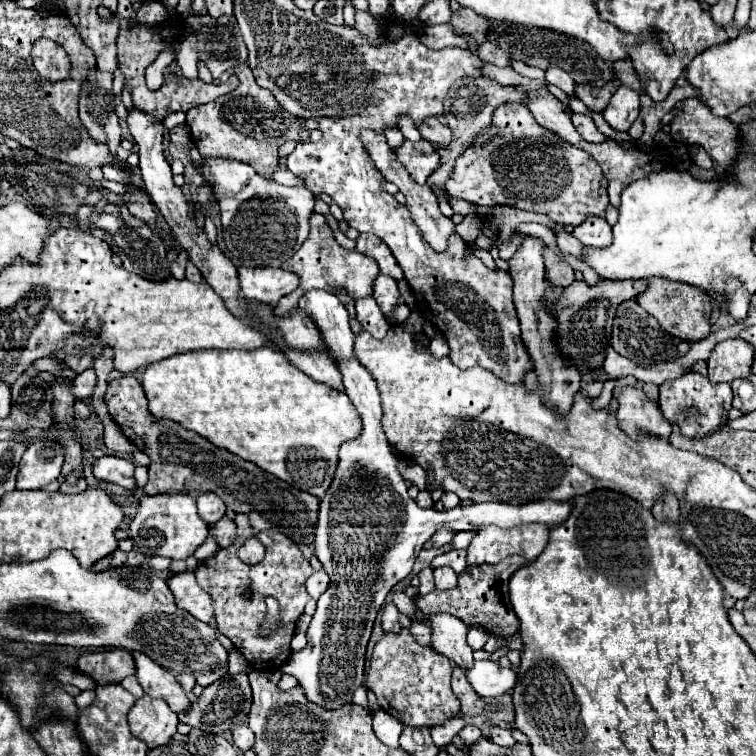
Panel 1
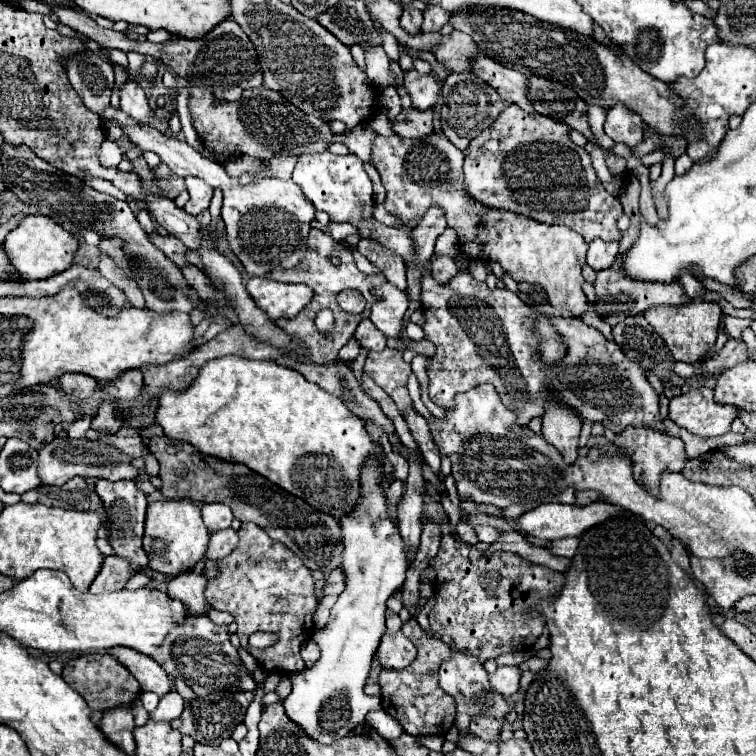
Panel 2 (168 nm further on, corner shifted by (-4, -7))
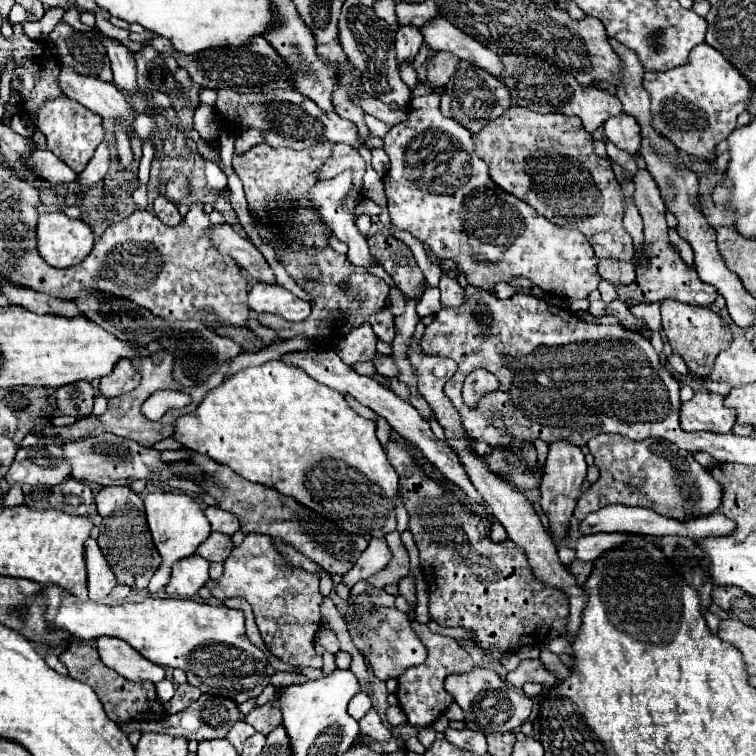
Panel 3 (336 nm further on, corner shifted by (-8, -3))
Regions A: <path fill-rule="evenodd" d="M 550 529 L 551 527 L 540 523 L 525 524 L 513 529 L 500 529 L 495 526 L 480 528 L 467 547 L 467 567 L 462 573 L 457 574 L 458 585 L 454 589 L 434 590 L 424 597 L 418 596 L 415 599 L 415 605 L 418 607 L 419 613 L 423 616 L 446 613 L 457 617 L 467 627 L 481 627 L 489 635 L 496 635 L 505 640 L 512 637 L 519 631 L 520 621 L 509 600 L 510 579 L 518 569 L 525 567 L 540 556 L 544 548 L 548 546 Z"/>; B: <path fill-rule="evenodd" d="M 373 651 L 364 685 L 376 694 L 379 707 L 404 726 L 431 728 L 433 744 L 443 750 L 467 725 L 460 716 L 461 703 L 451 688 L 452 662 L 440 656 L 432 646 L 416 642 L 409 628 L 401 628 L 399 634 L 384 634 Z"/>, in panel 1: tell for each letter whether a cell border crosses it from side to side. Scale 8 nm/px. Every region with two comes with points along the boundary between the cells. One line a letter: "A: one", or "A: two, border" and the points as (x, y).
A: two, border (531, 561), (525, 556), (512, 554), (494, 563), (467, 565)
B: two, border (459, 715), (451, 716), (431, 728)

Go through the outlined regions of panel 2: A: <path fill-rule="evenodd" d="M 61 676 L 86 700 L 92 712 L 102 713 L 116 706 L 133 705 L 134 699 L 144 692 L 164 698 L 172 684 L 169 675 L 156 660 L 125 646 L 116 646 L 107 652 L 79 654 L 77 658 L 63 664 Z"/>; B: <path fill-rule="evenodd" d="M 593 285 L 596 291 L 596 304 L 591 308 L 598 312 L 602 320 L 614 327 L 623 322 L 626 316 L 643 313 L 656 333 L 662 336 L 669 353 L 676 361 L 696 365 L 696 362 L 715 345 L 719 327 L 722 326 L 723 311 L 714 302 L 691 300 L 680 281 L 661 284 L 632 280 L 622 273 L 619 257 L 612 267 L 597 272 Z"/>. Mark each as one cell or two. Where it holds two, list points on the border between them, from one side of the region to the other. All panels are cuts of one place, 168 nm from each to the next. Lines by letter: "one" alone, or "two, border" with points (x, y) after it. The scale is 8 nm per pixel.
A: two, border (106, 653), (110, 653), (129, 671), (138, 682), (140, 693)
B: two, border (690, 299), (679, 304), (656, 304), (649, 307), (643, 313)

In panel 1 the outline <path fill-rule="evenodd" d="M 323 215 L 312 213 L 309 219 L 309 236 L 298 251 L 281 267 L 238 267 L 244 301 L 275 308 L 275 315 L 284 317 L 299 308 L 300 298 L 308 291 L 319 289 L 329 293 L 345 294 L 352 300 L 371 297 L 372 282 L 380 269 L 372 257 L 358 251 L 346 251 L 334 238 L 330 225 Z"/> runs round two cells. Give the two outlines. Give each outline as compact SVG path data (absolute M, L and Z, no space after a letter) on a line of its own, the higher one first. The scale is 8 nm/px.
M312 213L309 219L309 236L298 251L289 257L281 269L291 271L300 277L300 286L290 293L290 296L283 297L275 308L275 315L284 317L290 315L299 308L300 298L308 291L319 289L329 293L345 294L352 297L352 300L371 297L372 282L380 274L380 269L372 257L359 253L358 251L346 251L334 238L330 225L326 223L323 215Z
M238 267L244 301L276 308L283 297L300 286L300 277L281 267Z

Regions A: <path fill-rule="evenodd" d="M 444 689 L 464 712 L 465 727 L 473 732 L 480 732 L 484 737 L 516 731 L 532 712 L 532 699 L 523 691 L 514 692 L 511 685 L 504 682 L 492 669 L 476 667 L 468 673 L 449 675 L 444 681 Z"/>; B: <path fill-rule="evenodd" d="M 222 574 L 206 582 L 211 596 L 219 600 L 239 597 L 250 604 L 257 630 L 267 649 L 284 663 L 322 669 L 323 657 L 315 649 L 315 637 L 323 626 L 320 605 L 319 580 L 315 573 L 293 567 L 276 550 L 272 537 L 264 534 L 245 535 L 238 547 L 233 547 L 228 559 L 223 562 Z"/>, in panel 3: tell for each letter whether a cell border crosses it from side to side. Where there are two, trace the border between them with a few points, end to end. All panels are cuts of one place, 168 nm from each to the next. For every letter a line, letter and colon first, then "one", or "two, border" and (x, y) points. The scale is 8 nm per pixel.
A: one
B: one

